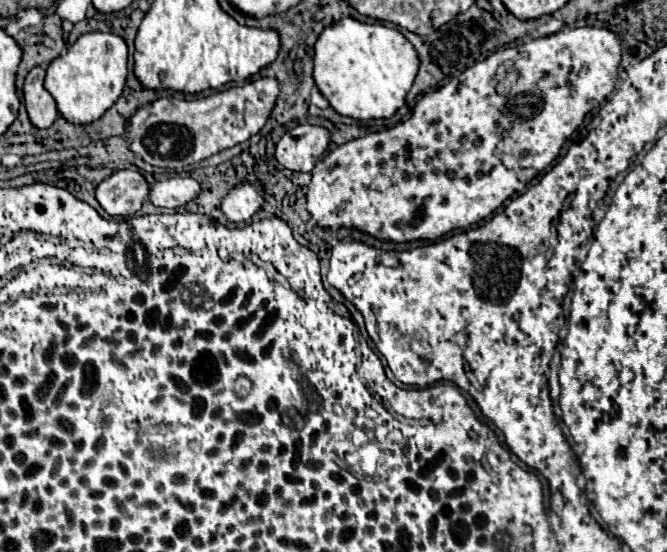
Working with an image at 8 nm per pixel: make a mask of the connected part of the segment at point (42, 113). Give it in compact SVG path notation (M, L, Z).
M36 66L24 80L24 104L28 118L36 128L50 128L58 118L56 100L44 88L44 74L46 70L42 66Z

